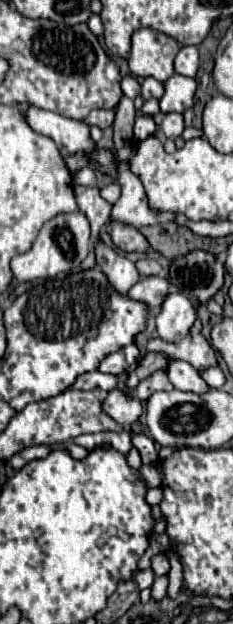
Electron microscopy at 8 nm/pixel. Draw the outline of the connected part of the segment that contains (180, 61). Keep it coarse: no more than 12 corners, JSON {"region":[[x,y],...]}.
{"region":[[182,47],[174,69],[180,75],[194,77],[198,71],[198,49]]}

